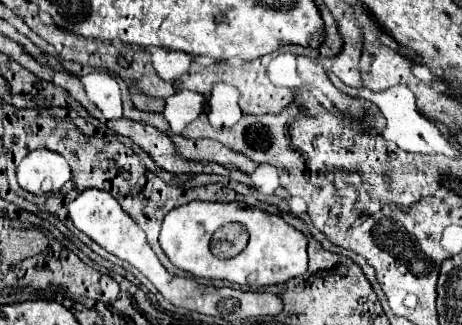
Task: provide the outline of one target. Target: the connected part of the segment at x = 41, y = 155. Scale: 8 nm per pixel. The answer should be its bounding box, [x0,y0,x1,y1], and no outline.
[16,149,72,195]

